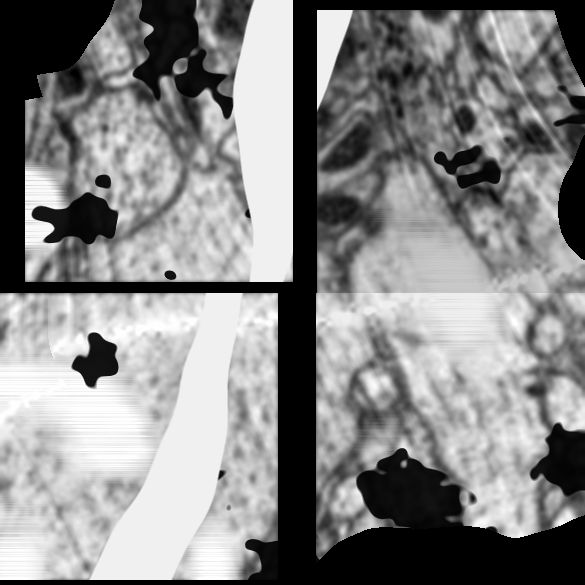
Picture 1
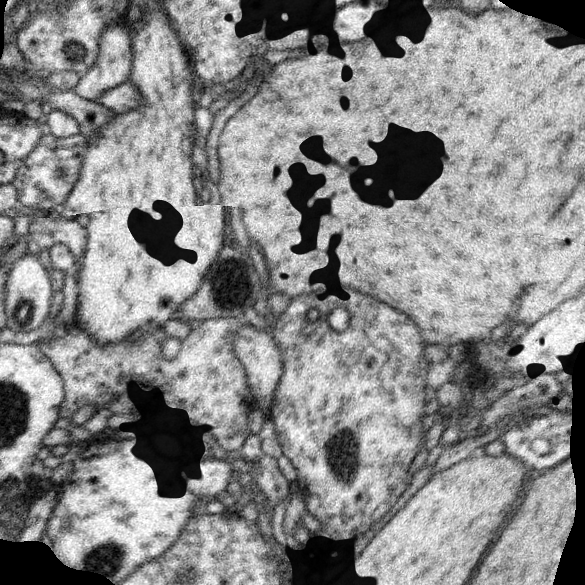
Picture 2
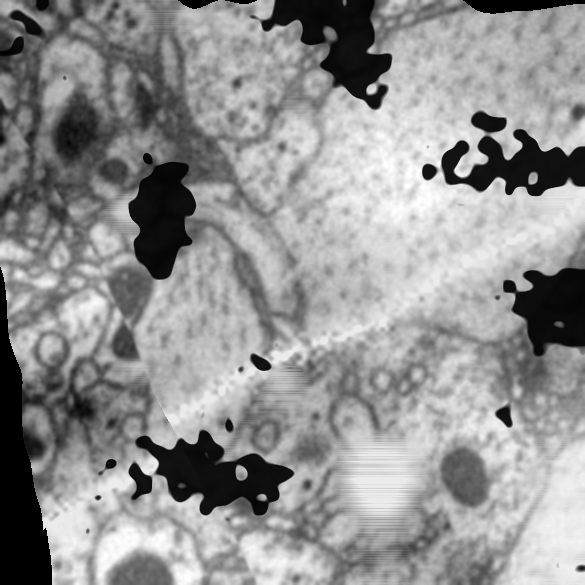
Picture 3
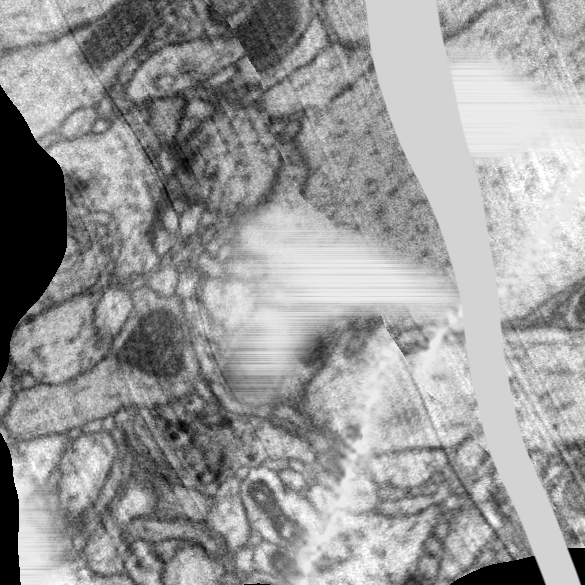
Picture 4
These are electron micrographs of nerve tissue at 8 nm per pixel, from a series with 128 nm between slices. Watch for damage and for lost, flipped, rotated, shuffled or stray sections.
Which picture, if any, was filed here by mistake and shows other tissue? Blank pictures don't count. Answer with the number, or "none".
none

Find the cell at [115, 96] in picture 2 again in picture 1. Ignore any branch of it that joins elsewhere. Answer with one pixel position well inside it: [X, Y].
[550, 332]

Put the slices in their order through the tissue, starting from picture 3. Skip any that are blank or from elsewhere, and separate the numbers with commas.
3, 2, 1, 4

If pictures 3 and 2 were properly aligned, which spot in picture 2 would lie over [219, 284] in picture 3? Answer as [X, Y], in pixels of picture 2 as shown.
[166, 186]

